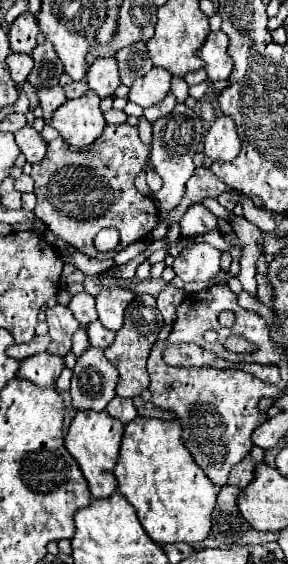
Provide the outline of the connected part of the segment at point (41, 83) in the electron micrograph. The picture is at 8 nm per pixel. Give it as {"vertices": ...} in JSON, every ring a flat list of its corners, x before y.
{"vertices":[[46,41,46,43,36,45,36,49,32,51,32,59,34,59,34,69,26,81,36,89,36,93,42,89,56,87,58,79,64,71,62,71,60,59,58,59,52,43]]}

